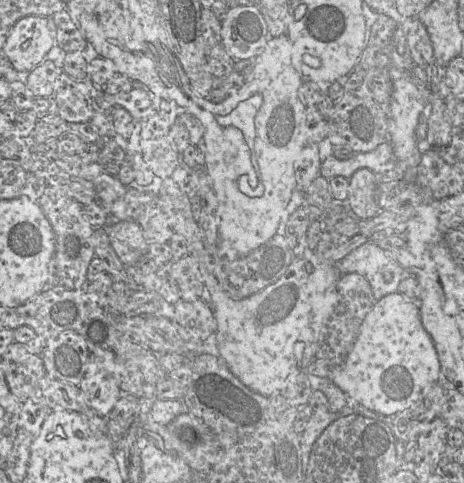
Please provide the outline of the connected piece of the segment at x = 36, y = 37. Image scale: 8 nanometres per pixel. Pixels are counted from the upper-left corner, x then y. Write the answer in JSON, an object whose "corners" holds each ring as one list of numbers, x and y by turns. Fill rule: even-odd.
{"corners":[[29,15,20,18,1,40,1,54,10,66,23,77,45,60,48,51,56,44,56,30,51,17]]}

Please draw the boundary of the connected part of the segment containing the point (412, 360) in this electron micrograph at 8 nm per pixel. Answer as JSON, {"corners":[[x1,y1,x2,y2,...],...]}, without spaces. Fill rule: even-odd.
{"corners":[[394,292,375,301,341,364,315,359,306,373,329,379,353,403,382,416,393,416,408,409,423,388,440,382,441,367,435,345,422,324,418,304]]}

